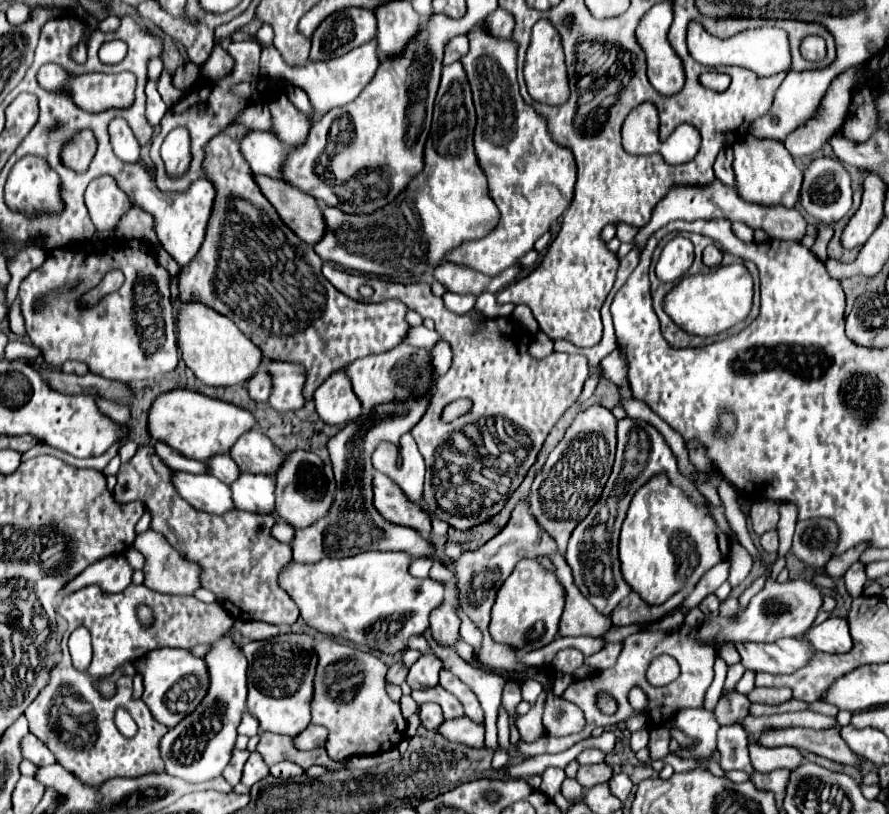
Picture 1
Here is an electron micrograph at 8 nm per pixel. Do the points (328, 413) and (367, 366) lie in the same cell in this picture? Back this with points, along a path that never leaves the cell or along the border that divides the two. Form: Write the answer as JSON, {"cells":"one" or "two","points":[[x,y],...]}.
{"cells":"two","points":[[341,370],[349,376],[351,386],[356,397],[360,400],[364,411]]}

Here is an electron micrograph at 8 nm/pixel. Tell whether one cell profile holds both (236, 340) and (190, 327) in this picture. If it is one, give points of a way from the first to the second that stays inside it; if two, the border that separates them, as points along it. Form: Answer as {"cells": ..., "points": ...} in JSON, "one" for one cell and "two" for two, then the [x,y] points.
{"cells":"one","points":[[212,334]]}

